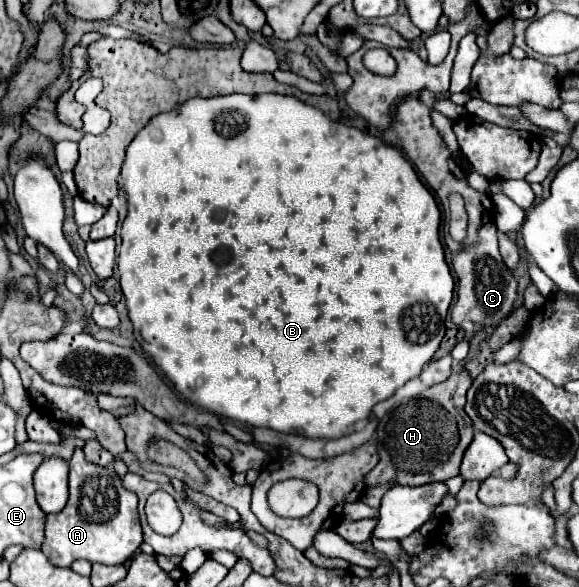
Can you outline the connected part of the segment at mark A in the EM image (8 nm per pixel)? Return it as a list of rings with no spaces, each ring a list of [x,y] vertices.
[[[82,448],[74,450],[74,456],[70,458],[70,500],[66,508],[58,514],[50,514],[46,518],[46,540],[42,544],[42,552],[48,556],[48,560],[54,566],[68,568],[74,560],[88,560],[88,562],[98,562],[98,564],[124,564],[128,562],[138,546],[142,544],[142,526],[138,520],[138,500],[134,492],[124,490],[122,480],[110,470],[110,468],[100,468],[96,464],[90,464],[84,460]]]

